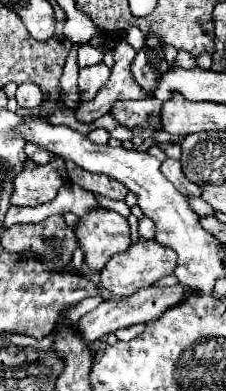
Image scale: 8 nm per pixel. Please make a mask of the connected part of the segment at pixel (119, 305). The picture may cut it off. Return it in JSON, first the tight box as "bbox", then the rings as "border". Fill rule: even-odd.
{"bbox":[75,285,185,343],"border":[[[175,285],[175,287],[163,287],[163,289],[155,289],[155,287],[141,289],[129,297],[111,297],[111,299],[105,299],[95,311],[83,315],[75,327],[81,331],[85,341],[91,343],[121,327],[131,327],[135,323],[147,323],[147,321],[157,319],[161,315],[161,311],[165,311],[165,307],[171,307],[173,303],[177,303],[177,299],[181,299],[181,295],[185,295],[185,291],[181,291],[181,287]]]}

